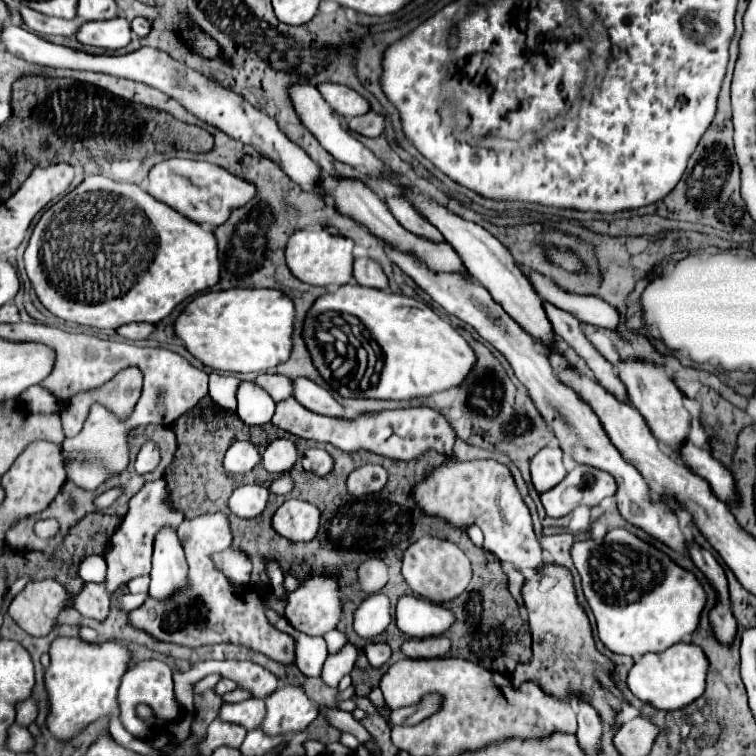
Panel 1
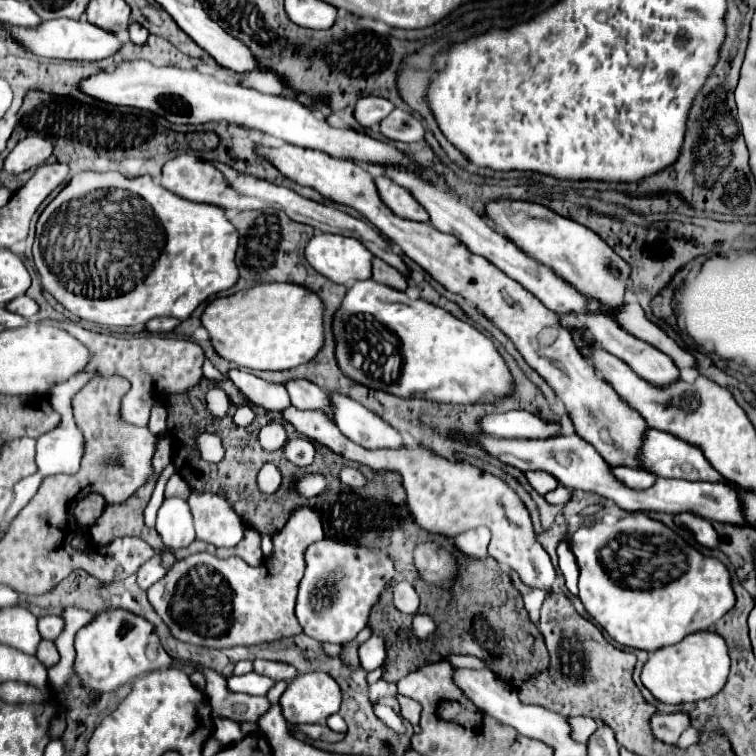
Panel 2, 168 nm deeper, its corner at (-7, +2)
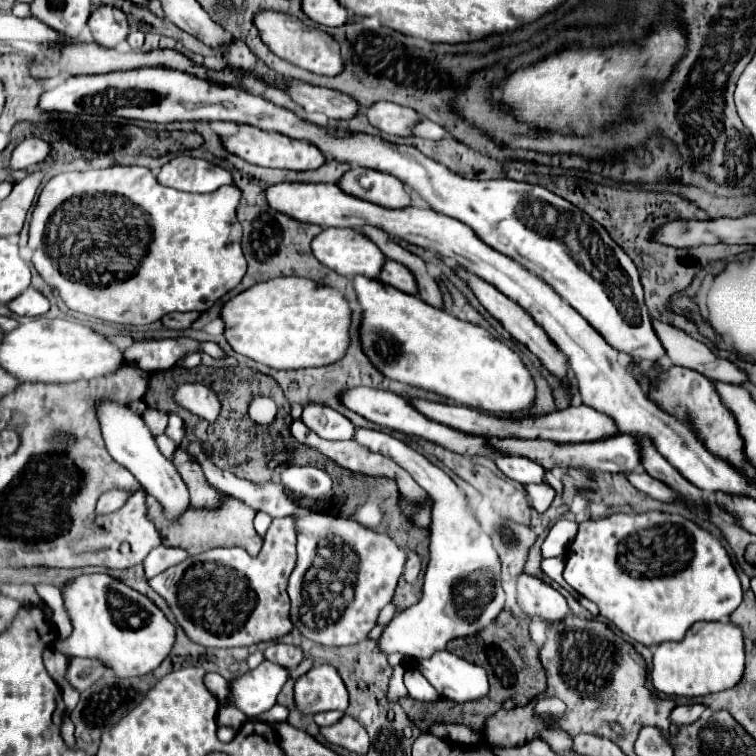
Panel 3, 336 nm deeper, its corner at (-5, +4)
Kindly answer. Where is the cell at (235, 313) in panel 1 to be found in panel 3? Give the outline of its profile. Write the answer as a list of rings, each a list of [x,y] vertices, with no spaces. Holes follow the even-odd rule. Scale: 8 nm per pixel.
[[[275,277],[229,299],[221,313],[225,321],[225,337],[229,345],[263,365],[273,369],[301,369],[301,367],[321,367],[337,363],[345,357],[349,349],[349,325],[351,325],[351,307],[339,289],[319,285],[305,277]]]

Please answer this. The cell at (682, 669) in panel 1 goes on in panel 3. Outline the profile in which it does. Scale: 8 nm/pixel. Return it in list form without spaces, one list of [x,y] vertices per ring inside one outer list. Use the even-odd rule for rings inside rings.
[[[697,621],[681,641],[661,643],[653,655],[651,681],[667,695],[701,697],[735,687],[745,671],[743,629],[729,621]]]

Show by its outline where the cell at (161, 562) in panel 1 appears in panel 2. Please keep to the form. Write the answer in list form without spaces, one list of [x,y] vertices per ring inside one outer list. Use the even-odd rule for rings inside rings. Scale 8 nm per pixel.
[[[169,497],[163,501],[157,513],[157,533],[163,539],[165,547],[179,551],[193,543],[193,519],[187,501]]]

